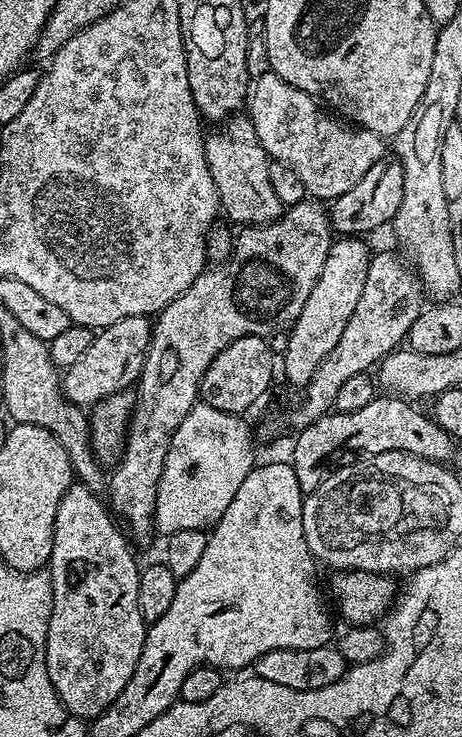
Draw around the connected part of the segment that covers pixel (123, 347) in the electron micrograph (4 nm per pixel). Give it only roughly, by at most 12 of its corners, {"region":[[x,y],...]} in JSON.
{"region":[[149,317],[99,329],[63,373],[72,404],[90,408],[133,387],[152,340]]}

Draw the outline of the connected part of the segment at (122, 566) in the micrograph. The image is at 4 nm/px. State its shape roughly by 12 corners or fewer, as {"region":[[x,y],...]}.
{"region":[[74,482],[47,563],[46,670],[81,718],[126,690],[142,568]]}

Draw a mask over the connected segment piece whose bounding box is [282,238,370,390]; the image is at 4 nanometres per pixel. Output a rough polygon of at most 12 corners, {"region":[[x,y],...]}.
{"region":[[333,243],[287,333],[284,376],[297,390],[338,346],[370,251]]}

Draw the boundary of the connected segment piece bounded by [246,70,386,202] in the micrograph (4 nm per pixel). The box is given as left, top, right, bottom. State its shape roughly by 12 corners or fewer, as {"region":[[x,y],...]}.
{"region":[[270,70],[246,112],[305,193],[337,200],[385,137],[329,114]]}

